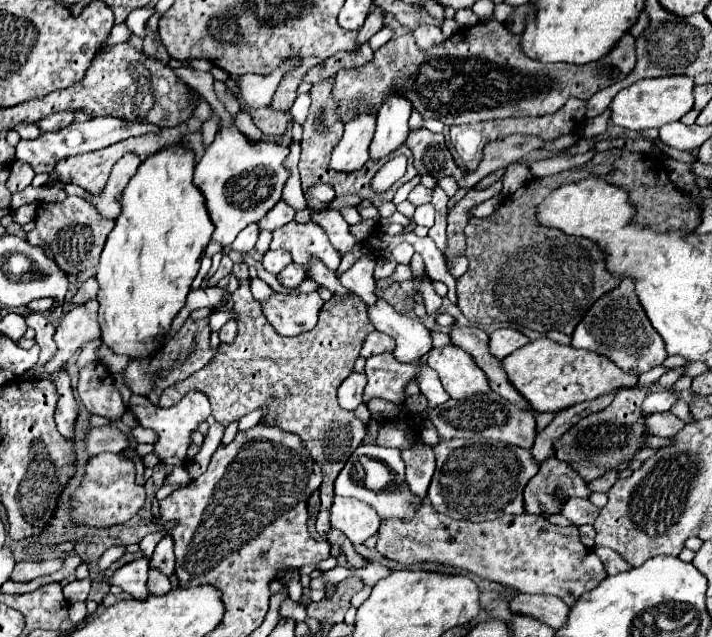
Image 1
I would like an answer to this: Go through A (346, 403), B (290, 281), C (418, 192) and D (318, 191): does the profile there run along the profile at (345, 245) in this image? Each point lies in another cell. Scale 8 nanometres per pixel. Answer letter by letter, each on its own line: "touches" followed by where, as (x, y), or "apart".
A: apart
B: apart
C: apart
D: touches (321, 209)

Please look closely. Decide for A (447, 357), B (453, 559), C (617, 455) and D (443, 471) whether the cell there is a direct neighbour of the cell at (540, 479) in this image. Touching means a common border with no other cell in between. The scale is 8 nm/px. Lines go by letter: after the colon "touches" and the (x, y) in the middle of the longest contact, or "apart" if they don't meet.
A: apart
B: touches (534, 513)
C: touches (571, 466)
D: touches (525, 485)

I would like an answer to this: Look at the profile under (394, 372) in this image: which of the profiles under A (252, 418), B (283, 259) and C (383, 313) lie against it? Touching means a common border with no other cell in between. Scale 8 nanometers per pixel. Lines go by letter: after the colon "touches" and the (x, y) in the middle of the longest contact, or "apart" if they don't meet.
A: apart
B: apart
C: touches (403, 361)

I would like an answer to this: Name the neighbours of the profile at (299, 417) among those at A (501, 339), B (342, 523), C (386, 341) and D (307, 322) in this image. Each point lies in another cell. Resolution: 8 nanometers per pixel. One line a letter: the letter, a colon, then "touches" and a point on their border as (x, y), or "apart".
A: apart
B: touches (330, 512)
C: touches (363, 341)
D: touches (289, 335)

